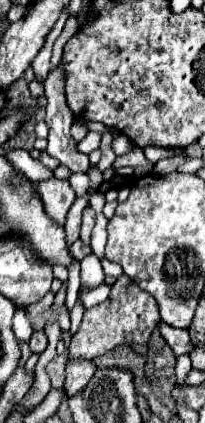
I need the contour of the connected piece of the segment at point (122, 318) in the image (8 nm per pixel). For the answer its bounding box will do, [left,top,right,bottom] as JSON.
[67,275,161,361]

